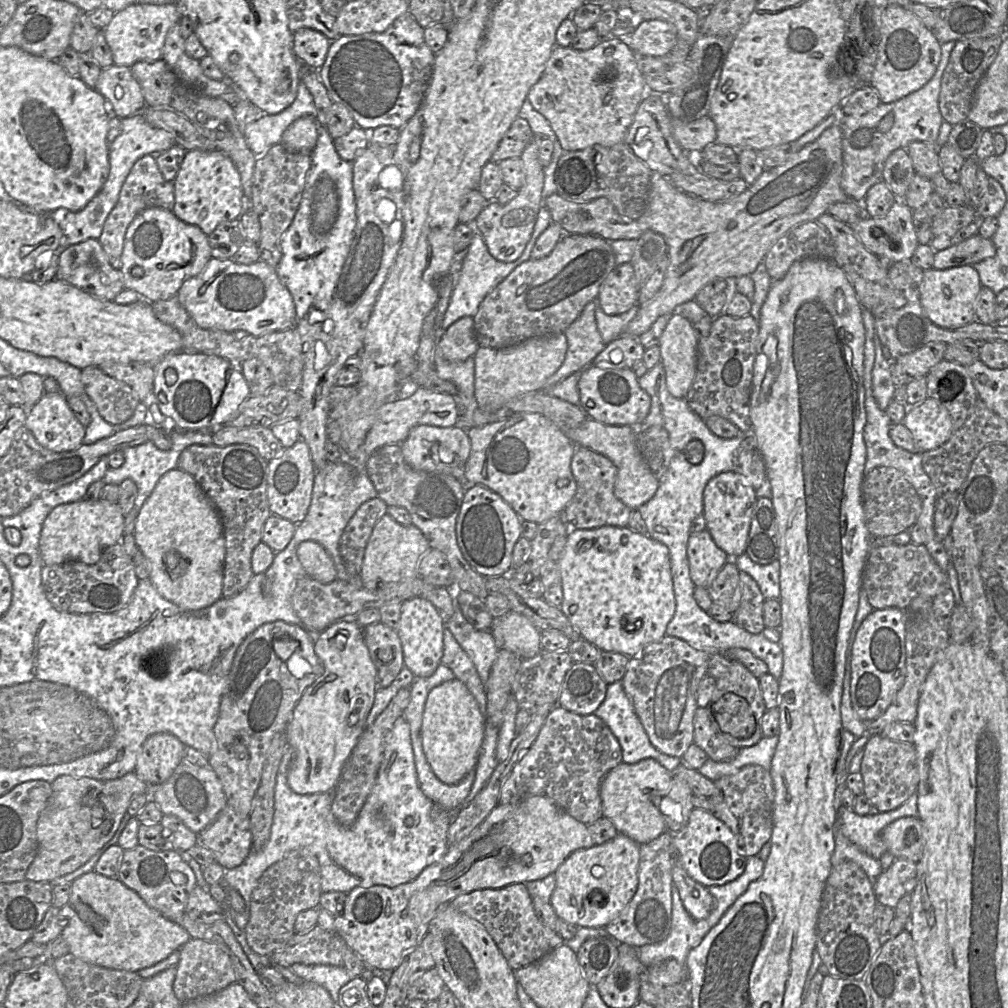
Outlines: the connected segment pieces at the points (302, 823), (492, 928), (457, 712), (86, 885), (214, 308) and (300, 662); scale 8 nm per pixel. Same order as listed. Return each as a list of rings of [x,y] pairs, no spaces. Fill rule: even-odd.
[[[403,716],[394,723],[373,789],[356,822],[349,828],[339,825],[332,814],[334,790],[300,795],[290,789],[287,775],[292,760],[293,752],[289,747],[277,772],[268,841],[260,850],[252,849],[240,866],[225,870],[223,888],[237,890],[246,906],[250,906],[252,892],[264,871],[296,849],[308,849],[317,857],[323,893],[348,893],[359,886],[396,887],[411,882],[426,867],[439,862],[448,851],[448,828],[446,831],[438,829],[431,817],[435,803],[420,788],[410,727]]]
[[[524,883],[474,890],[459,895],[449,903],[457,911],[477,920],[486,928],[514,971],[538,961],[565,942],[555,930],[545,926],[538,919],[532,897]]]
[[[457,678],[434,687],[428,694],[422,721],[422,745],[437,778],[452,785],[476,768],[485,732],[485,716],[464,683]]]
[[[94,870],[71,883],[69,900],[60,911],[66,918],[66,925],[60,936],[67,942],[69,952],[85,962],[105,968],[138,972],[166,959],[191,939],[183,927],[149,907],[134,890],[117,877],[106,877]]]
[[[211,258],[200,274],[183,283],[176,296],[202,329],[230,333],[244,330],[259,337],[293,329],[297,319],[294,300],[289,290],[280,281],[276,269],[262,260],[242,265],[232,259]]]
[[[275,621],[258,627],[244,639],[236,651],[228,682],[221,698],[218,720],[214,727],[215,749],[208,761],[222,784],[228,805],[241,814],[250,815],[253,799],[259,788],[267,760],[267,752],[274,735],[279,731],[286,731],[296,704],[305,690],[324,671],[323,664],[315,652],[314,642],[314,635],[302,625]],[[279,638],[292,638],[299,644],[287,661],[280,659],[274,651],[273,640]]]

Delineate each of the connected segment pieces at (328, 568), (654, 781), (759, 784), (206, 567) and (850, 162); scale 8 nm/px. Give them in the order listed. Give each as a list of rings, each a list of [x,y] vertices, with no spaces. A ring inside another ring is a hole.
[[[313,541],[302,542],[297,549],[297,557],[312,579],[321,583],[338,579],[332,558],[320,544]]]
[[[653,758],[637,763],[621,762],[604,777],[600,786],[603,815],[612,821],[619,833],[639,844],[656,839],[666,828],[666,820],[660,804],[669,791],[672,772]]]
[[[746,765],[736,774],[723,776],[713,783],[715,791],[710,799],[714,815],[728,826],[746,857],[756,856],[772,836],[774,786],[769,770]]]
[[[175,468],[157,482],[142,505],[133,533],[148,567],[148,580],[165,600],[183,610],[207,608],[222,597],[225,538],[219,513],[194,478]]]
[[[948,41],[941,44],[941,58],[936,72],[933,77],[919,90],[912,92],[895,102],[880,103],[875,109],[859,117],[840,114],[837,123],[840,124],[843,135],[843,172],[841,178],[841,188],[852,201],[862,203],[869,188],[882,180],[885,161],[893,151],[899,148],[906,149],[914,141],[926,142],[937,147],[937,138],[941,125],[944,121],[939,109],[941,80],[955,43],[956,41]],[[862,128],[866,128],[871,131],[871,140],[868,145],[864,147],[857,147],[854,145],[854,142],[856,141],[855,133]]]

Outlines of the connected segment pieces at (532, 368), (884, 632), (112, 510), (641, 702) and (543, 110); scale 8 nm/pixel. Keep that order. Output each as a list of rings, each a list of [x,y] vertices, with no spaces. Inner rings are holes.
[[[564,333],[529,338],[513,346],[494,349],[480,346],[474,355],[475,397],[484,413],[507,409],[508,402],[525,393],[544,391],[547,379],[563,364],[568,349]]]
[[[899,608],[874,609],[861,623],[852,647],[851,703],[858,717],[869,722],[881,716],[902,687],[906,674],[907,613]]]
[[[102,500],[66,503],[56,506],[46,517],[40,536],[40,555],[44,565],[68,561],[96,564],[103,551],[122,539],[124,517],[119,505]]]
[[[665,635],[660,641],[646,645],[630,658],[622,684],[631,700],[652,745],[659,751],[682,758],[694,743],[693,719],[697,690],[707,674],[711,652],[690,646],[684,640]]]
[[[620,38],[601,39],[588,50],[576,50],[572,46],[555,45],[546,67],[527,99],[550,123],[565,151],[583,150],[601,145],[611,147],[625,143],[628,130],[634,120],[638,106],[648,93],[644,76],[638,66],[638,55]]]

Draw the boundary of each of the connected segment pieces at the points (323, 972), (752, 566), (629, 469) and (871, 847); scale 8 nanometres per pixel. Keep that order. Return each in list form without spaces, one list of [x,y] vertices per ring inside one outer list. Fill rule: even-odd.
[[[296,963],[291,966],[292,972],[308,982],[314,982],[323,986],[331,995],[334,1003],[338,1001],[339,991],[355,976],[344,966],[332,965],[305,965]]]
[[[746,553],[733,560],[739,571],[747,573],[757,583],[765,600],[780,598],[780,562],[775,560],[768,565],[754,563]]]
[[[588,418],[573,431],[564,431],[570,440],[579,446],[589,448],[609,458],[617,468],[614,485],[615,496],[632,510],[652,499],[659,487],[659,480],[654,476],[643,458],[636,439],[636,429],[631,426],[606,425]]]
[[[913,793],[898,808],[877,814],[858,815],[852,809],[841,806],[837,811],[837,827],[840,832],[862,851],[875,859],[886,852],[881,831],[902,817],[918,817],[918,795]]]

